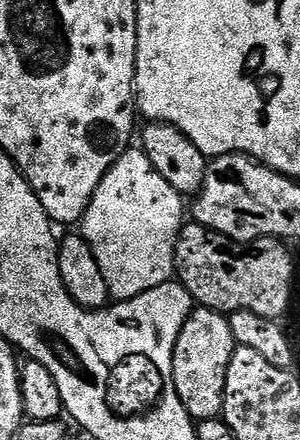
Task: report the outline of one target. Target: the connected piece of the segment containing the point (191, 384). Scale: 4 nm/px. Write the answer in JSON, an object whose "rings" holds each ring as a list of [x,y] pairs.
{"rings":[[[196,306],[185,321],[173,349],[173,385],[181,405],[192,419],[218,419],[225,405],[225,373],[229,373],[229,361],[237,344],[233,329],[229,329],[227,315],[208,307]]]}

